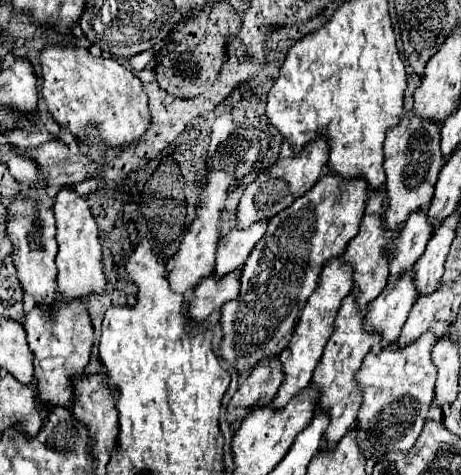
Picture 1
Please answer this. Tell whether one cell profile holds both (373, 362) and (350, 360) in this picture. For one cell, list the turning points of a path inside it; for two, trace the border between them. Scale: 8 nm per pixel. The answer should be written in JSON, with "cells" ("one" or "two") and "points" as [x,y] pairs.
{"cells":"two","points":[[362,401],[361,388],[354,377],[357,376],[357,372],[361,369],[364,357],[369,352],[376,351],[379,347]]}

